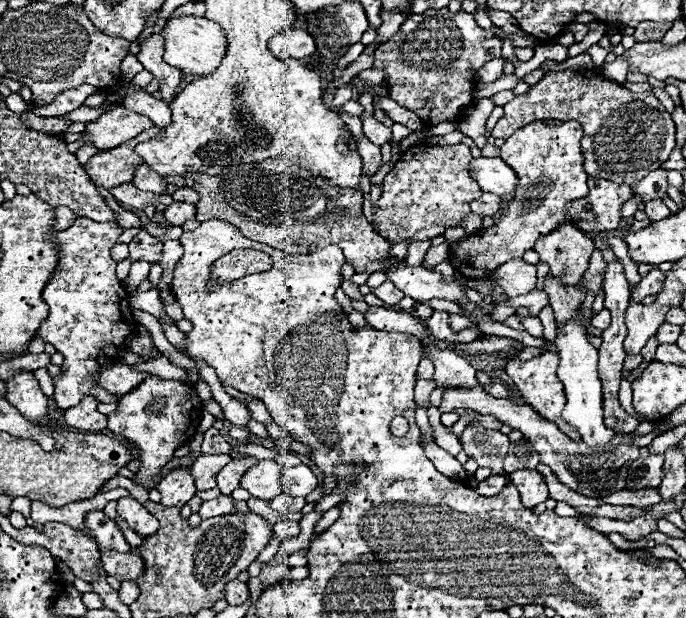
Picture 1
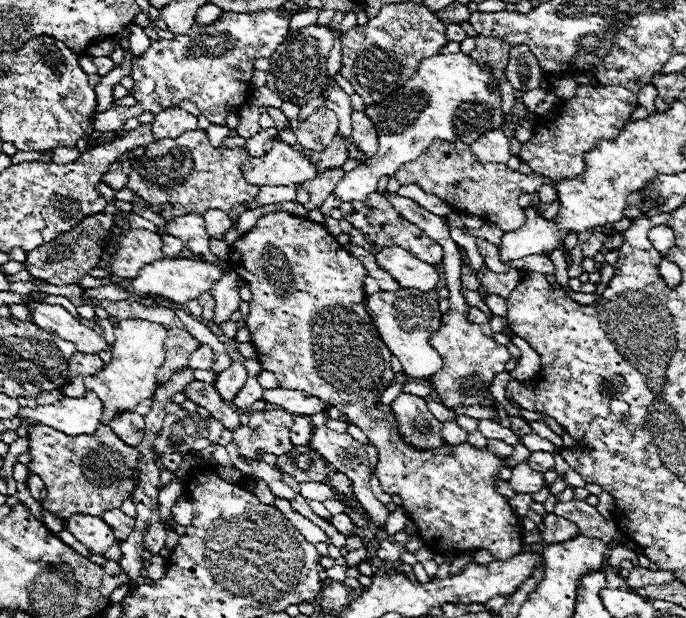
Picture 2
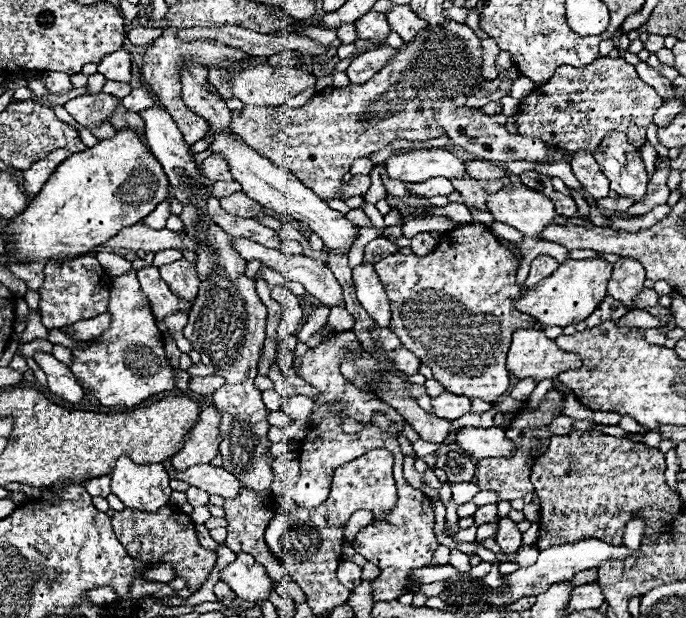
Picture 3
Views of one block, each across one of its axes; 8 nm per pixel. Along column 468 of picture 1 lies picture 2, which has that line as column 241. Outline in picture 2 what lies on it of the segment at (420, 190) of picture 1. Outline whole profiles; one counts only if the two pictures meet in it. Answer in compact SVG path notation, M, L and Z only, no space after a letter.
M196 130L196 132L184 132L184 136L178 136L176 140L156 140L148 146L148 152L144 152L138 160L132 162L132 170L128 174L128 182L126 188L134 192L134 196L138 196L142 202L146 202L148 206L164 206L164 204L180 204L186 208L188 214L204 214L208 208L220 208L224 212L232 212L232 218L236 220L242 212L246 212L246 208L240 208L242 202L252 202L258 194L260 188L256 188L254 184L248 184L242 178L240 172L240 164L244 164L244 160L248 160L250 156L246 154L244 148L212 148L208 142L208 136L204 130Z

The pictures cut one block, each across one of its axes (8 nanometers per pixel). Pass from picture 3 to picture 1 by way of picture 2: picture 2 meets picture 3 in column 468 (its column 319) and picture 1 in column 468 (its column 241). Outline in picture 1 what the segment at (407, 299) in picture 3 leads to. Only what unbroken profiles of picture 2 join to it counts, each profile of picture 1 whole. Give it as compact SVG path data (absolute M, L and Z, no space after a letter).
M532 122L506 138L500 148L500 158L514 168L520 182L512 198L506 202L492 228L482 228L476 234L452 244L450 262L468 278L488 278L500 264L522 258L540 236L554 232L560 224L570 222L566 206L572 200L588 196L588 174L584 172L584 156L580 150L582 126L570 122Z

